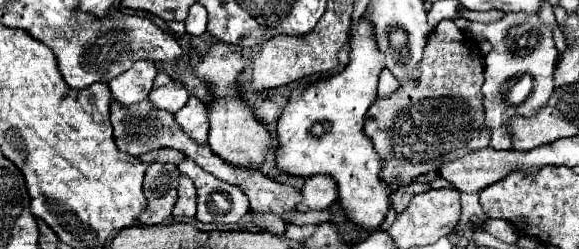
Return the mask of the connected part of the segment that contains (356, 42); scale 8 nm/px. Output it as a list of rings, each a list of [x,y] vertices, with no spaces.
[[[365,17],[349,29],[349,63],[337,75],[309,87],[295,87],[277,123],[277,167],[289,175],[329,175],[337,181],[339,203],[347,217],[369,231],[377,229],[389,211],[391,191],[381,179],[383,161],[363,133],[365,113],[377,99],[377,81],[385,55],[375,43],[375,31]]]

